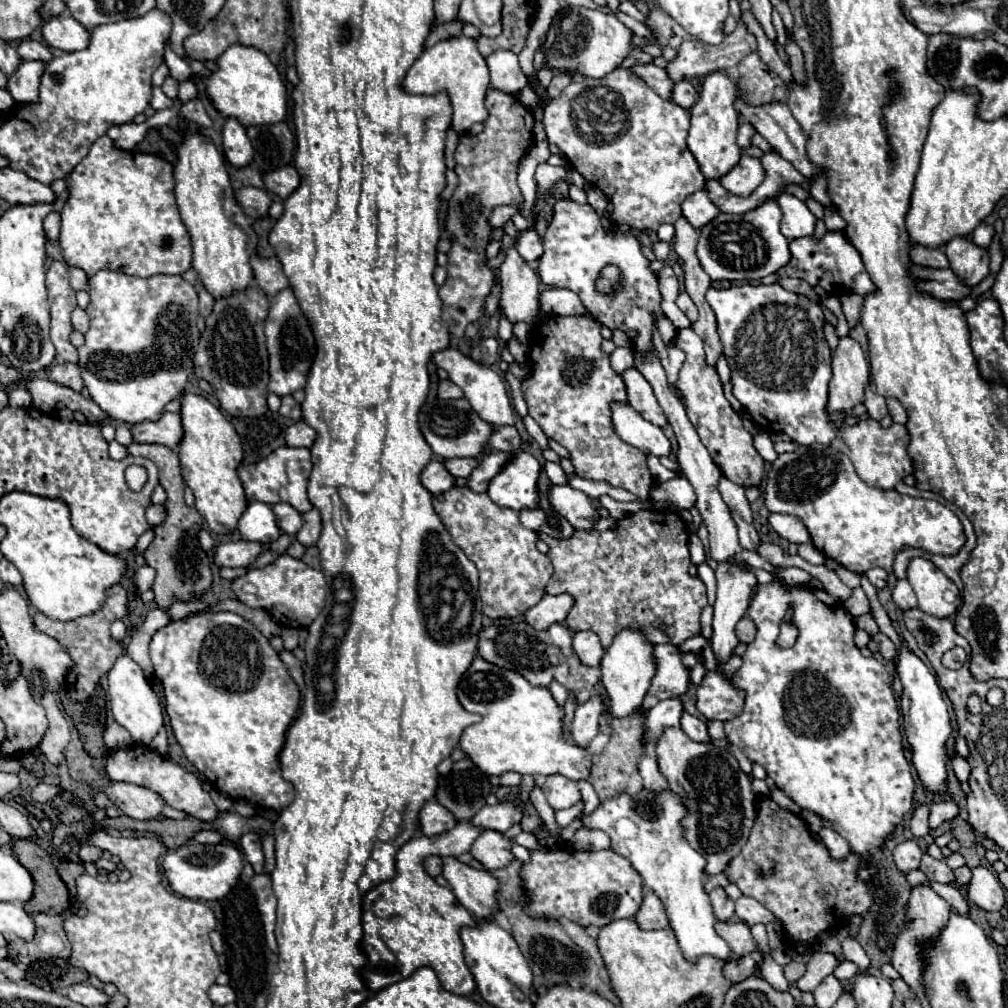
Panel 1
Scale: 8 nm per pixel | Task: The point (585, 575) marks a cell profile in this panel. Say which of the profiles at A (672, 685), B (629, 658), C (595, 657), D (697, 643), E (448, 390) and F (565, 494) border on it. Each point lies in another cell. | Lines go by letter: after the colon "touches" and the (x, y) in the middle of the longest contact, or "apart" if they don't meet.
A: touches (667, 643)
B: touches (633, 630)
C: touches (594, 633)
D: touches (688, 638)
E: apart
F: touches (582, 530)

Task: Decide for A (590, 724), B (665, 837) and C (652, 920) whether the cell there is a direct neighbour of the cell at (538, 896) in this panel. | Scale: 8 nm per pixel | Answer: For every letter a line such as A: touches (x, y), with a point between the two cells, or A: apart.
A: apart
B: touches (630, 865)
C: touches (640, 904)

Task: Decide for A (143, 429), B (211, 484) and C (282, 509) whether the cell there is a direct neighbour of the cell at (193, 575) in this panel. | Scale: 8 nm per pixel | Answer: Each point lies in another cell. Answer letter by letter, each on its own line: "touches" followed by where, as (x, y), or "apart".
A: touches (155, 443)
B: touches (179, 469)
C: apart

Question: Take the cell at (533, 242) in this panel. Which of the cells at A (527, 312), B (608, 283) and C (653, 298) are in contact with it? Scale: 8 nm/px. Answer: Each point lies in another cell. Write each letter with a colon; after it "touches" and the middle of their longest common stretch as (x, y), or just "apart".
A: touches (520, 255)
B: apart
C: touches (543, 249)

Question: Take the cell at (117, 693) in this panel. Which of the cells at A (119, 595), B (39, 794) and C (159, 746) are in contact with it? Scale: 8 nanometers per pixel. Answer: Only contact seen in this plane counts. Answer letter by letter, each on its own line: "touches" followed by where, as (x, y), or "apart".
A: touches (113, 663)
B: apart
C: touches (154, 736)

